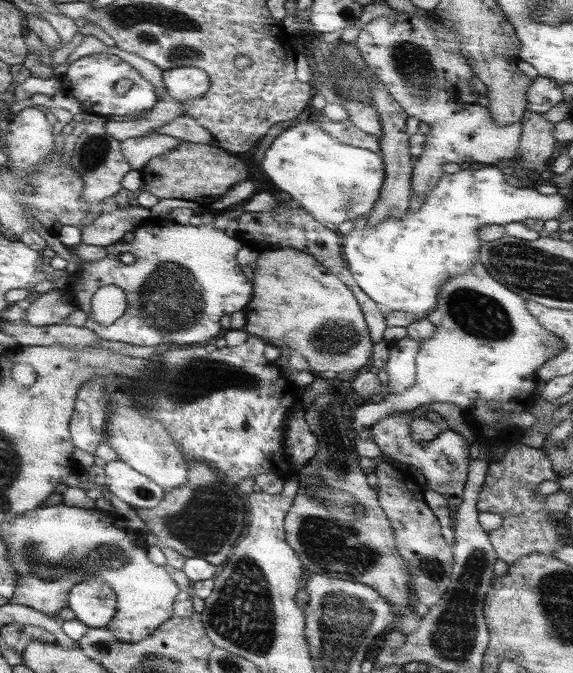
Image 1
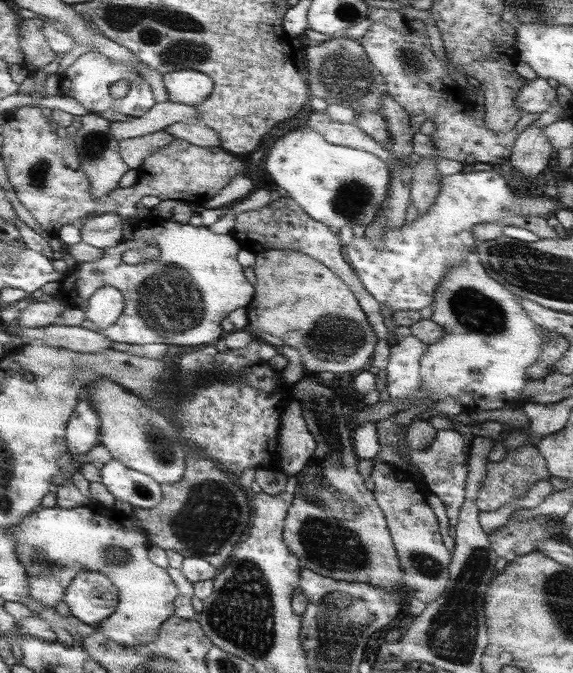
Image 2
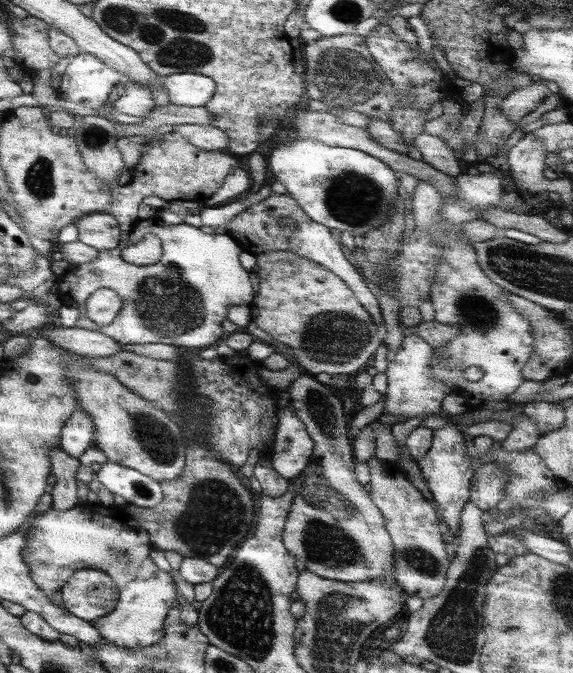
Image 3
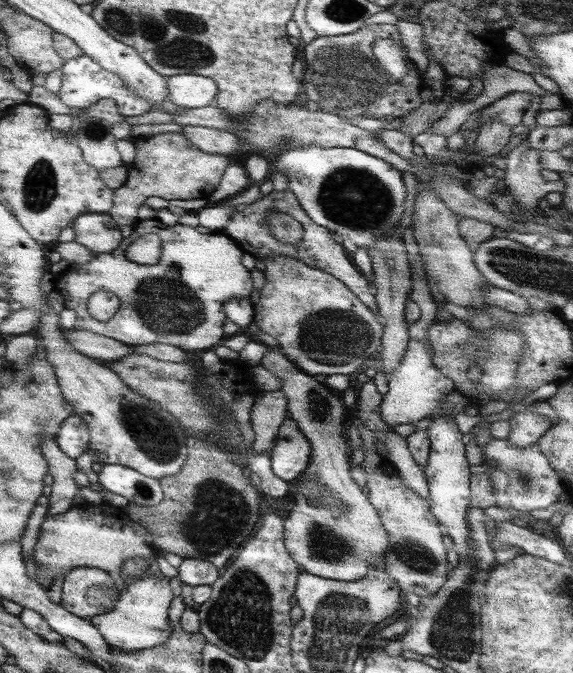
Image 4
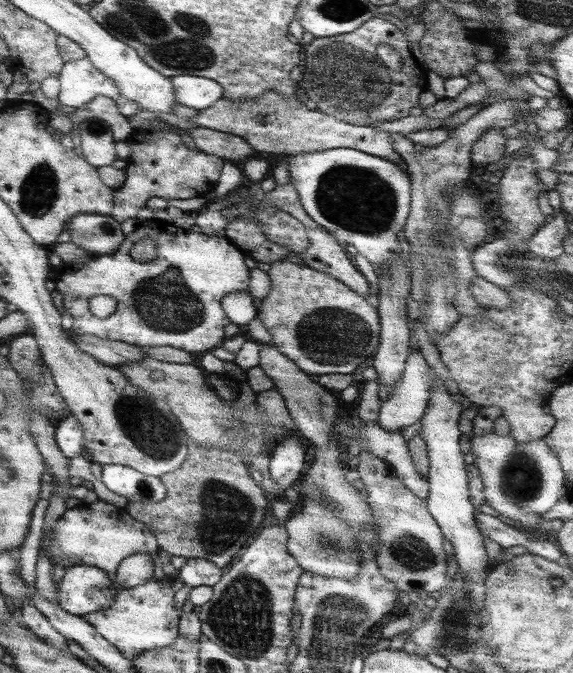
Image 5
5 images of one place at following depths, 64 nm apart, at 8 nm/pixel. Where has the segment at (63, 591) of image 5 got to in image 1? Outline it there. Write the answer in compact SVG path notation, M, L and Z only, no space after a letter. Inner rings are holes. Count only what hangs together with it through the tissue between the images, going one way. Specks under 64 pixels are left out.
M83 577L69 588L66 606L87 628L101 628L116 611L116 596L100 578Z

